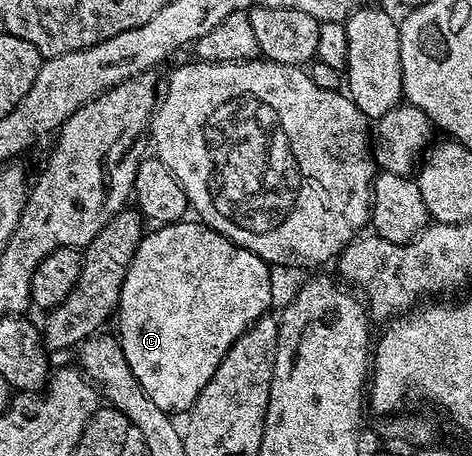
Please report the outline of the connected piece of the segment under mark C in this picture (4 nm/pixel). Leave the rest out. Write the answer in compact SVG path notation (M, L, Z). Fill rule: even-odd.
M184 219L152 230L141 239L121 287L117 336L125 351L125 363L129 363L129 371L133 371L145 395L149 395L161 411L183 415L195 404L205 383L213 379L213 371L217 371L229 347L270 310L267 308L271 305L272 270L267 262L253 255L253 251L233 243L198 220Z

